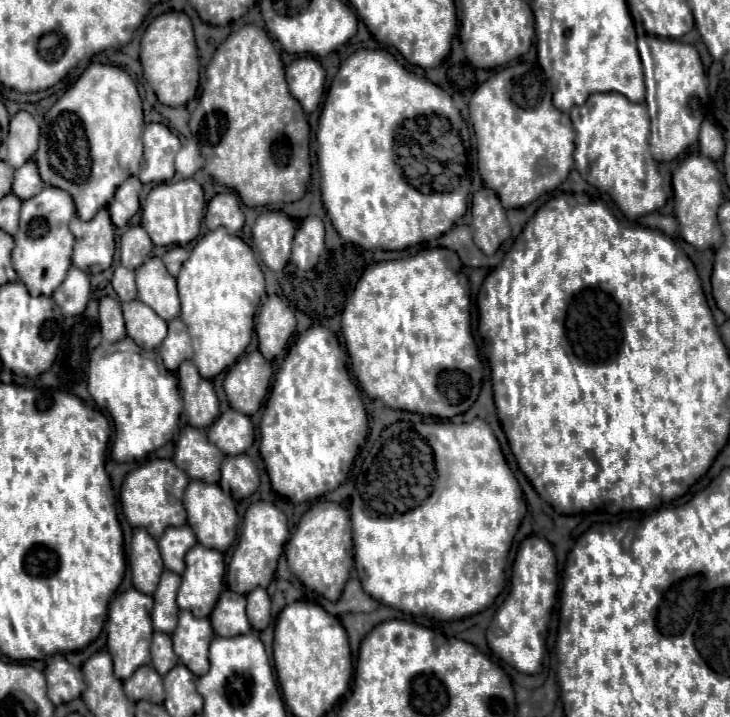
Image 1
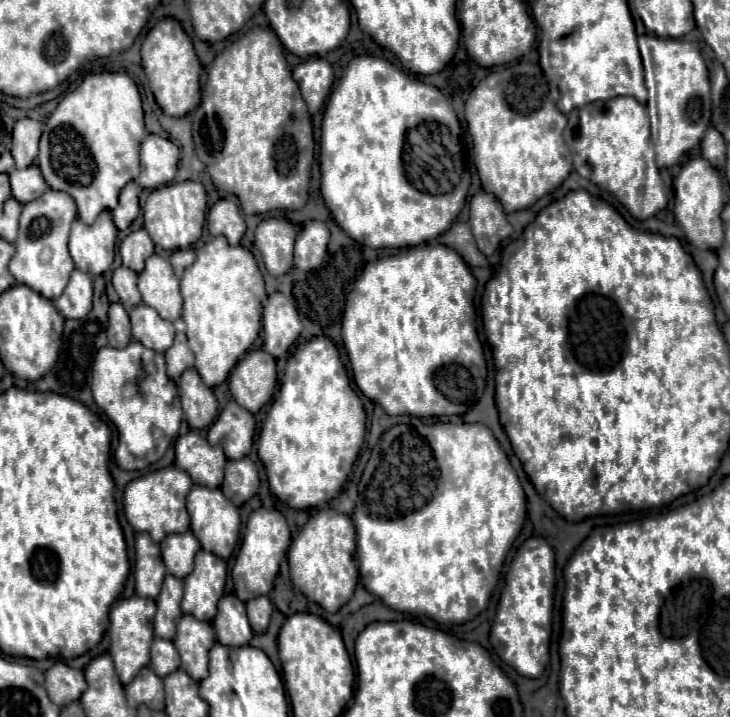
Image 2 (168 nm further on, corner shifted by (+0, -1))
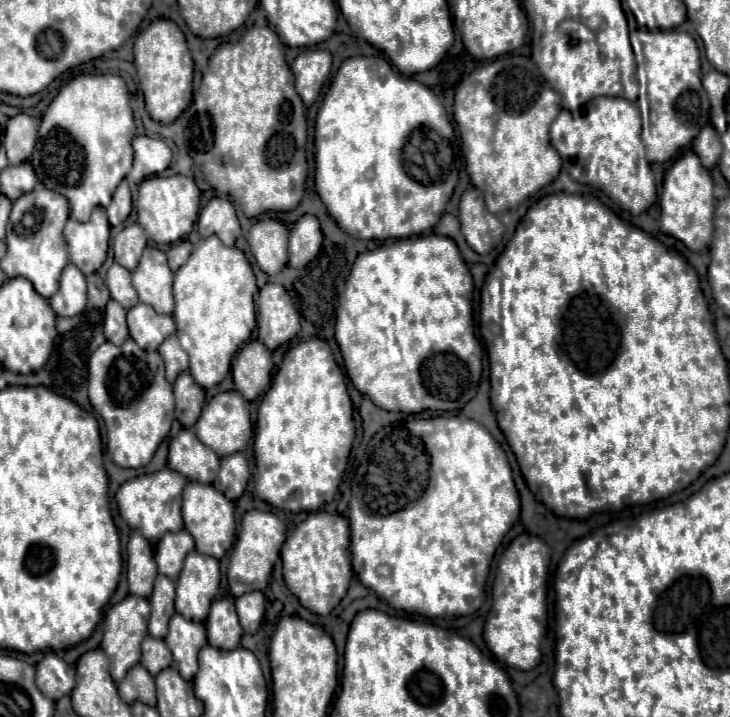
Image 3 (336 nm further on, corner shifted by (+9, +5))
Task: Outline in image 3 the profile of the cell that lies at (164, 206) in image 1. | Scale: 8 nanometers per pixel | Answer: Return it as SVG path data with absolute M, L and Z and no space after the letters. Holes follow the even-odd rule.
M175 174L169 178L163 178L163 176L147 178L139 186L137 222L143 226L145 234L157 244L179 242L193 230L193 224L197 220L197 210L199 210L199 198L201 198L201 192L193 178L187 178L181 174Z

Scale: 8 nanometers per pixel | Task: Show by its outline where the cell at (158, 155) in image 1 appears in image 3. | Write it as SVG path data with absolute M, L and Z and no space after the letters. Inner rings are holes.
M137 136L133 140L133 168L127 174L129 184L139 184L147 176L161 174L169 162L171 162L171 148L161 138L149 138L149 136Z

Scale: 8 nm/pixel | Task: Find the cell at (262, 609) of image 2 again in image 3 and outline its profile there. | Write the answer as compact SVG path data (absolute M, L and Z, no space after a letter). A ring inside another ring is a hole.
M247 592L235 600L239 622L247 634L257 632L263 614L265 614L265 594L263 592Z

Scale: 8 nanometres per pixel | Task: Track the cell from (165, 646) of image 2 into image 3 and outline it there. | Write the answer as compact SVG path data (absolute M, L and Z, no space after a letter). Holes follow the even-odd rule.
M147 636L143 640L141 648L143 648L141 664L149 670L149 674L157 676L163 668L167 668L171 664L171 650L165 646L165 642L161 638Z

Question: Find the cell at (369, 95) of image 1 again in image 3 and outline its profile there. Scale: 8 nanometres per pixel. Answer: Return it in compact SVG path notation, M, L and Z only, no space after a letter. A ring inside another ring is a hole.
M347 58L315 120L315 190L349 236L387 240L429 232L459 176L453 144L447 142L455 142L453 126L433 90L401 76L385 58Z

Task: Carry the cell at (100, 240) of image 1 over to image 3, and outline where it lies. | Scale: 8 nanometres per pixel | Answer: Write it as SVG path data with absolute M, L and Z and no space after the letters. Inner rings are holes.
M95 208L87 222L69 218L63 234L71 264L75 264L83 274L97 272L105 262L109 248L109 222L105 208Z

